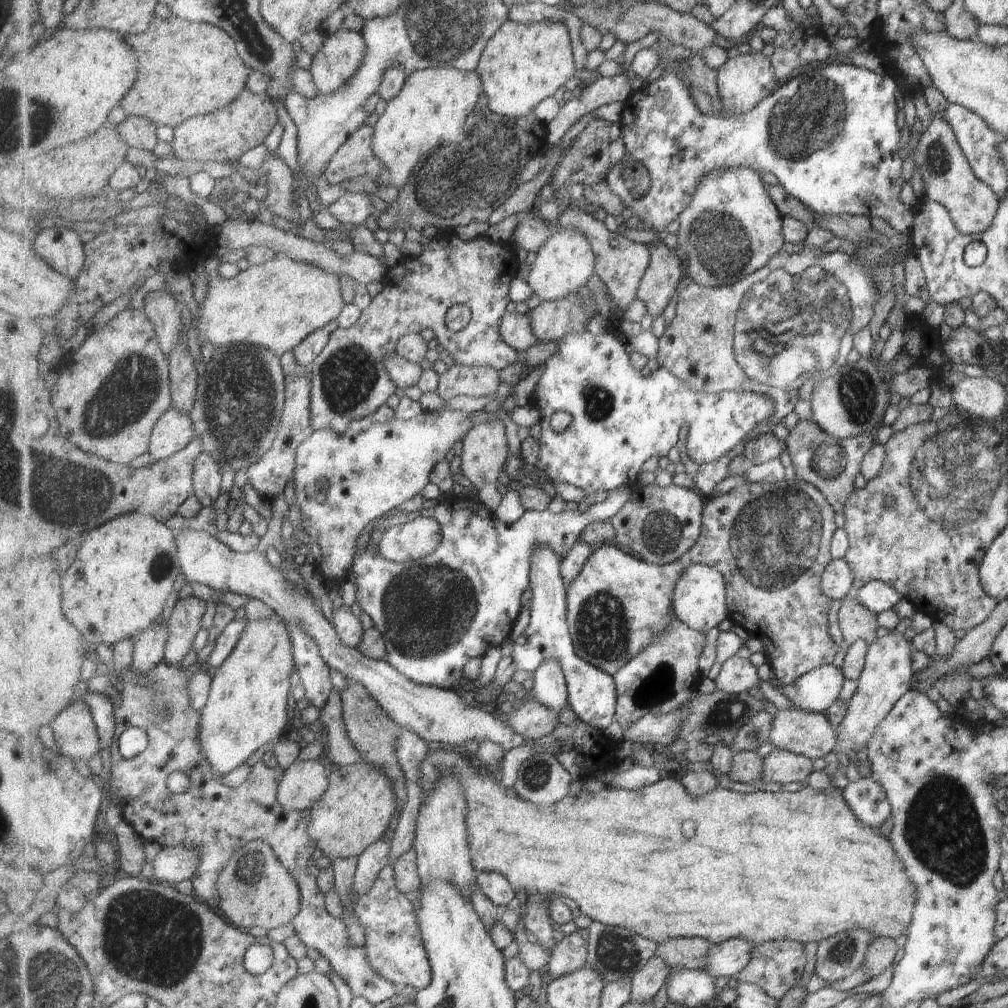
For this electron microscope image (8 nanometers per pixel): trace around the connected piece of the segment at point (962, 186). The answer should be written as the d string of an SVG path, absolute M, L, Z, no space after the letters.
M942 118L927 122L920 134L911 160L923 184L923 196L943 206L957 232L973 235L987 230L996 213L998 200L993 191L971 172L954 134Z

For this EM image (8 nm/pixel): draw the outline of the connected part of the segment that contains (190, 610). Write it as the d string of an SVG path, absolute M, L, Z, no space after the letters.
M193 594L179 599L167 620L169 636L165 658L170 665L180 665L181 660L189 654L195 636L201 630L201 620L205 616L205 599Z

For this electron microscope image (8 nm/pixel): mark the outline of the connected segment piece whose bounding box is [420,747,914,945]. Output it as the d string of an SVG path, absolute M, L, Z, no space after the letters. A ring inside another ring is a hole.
M452 747L441 751L431 751L422 770L421 782L424 786L425 796L434 784L442 777L445 769L453 769L462 782L466 794L468 813L468 839L474 866L478 871L499 871L504 874L520 894L521 898L537 899L540 896L557 898L569 897L580 909L580 912L592 921L625 927L635 931L645 938L654 940L657 944L673 937L703 937L713 944L721 944L732 938L747 939L755 945L769 941L797 941L804 944L822 941L837 933L851 929L869 931L875 937L889 937L895 939L901 932L908 930L914 903L914 886L904 873L904 866L892 849L888 837L884 837L879 827L865 826L855 818L853 811L846 805L842 791L832 784L818 792L815 788L804 786L800 791L753 791L752 793L737 793L726 790L723 785L718 786L712 793L696 797L692 795L680 781L675 773L671 772L659 782L642 789L630 791L617 787L605 786L599 792L586 794L583 790L579 798L565 798L559 806L537 806L537 804L523 799L517 790L512 787L505 790L497 780L495 774L487 771L483 776L469 763L470 755L461 757L460 753ZM693 822L695 834L689 838L683 832L683 824Z

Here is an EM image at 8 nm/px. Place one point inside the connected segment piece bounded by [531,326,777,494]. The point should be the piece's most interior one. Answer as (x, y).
(620, 418)

